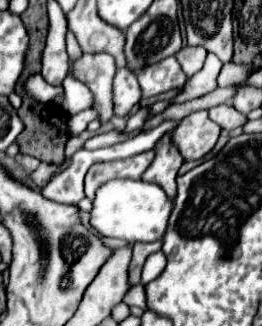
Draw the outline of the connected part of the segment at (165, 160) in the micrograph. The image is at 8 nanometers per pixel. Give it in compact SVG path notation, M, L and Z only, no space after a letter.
M167 134L167 136L163 136L163 140L159 140L159 144L155 146L155 152L157 152L155 160L151 162L147 172L143 172L141 178L145 182L159 184L165 190L165 194L173 200L177 194L175 178L177 178L177 170L183 164L183 160L181 160L181 154L177 152L177 148L171 144L171 134Z

